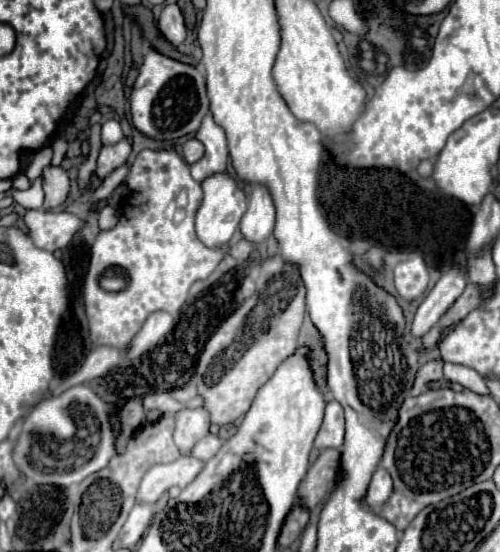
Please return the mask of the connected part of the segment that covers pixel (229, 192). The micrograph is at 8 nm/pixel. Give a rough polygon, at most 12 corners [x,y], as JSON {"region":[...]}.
{"region":[[227,173],[203,181],[197,237],[223,247],[247,211]]}

